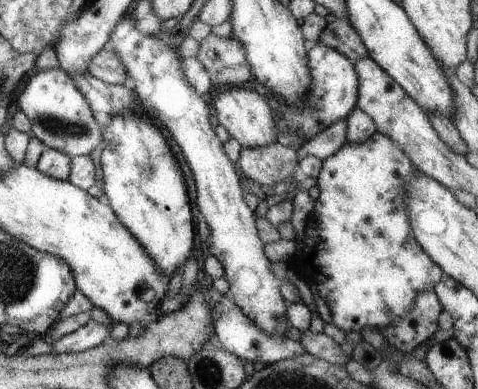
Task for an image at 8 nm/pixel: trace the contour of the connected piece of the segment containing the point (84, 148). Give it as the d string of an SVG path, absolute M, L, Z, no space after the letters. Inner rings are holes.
M62 68L40 70L28 79L26 88L17 98L19 109L31 121L31 133L47 148L74 156L89 155L98 147L102 136L96 114L73 79Z

